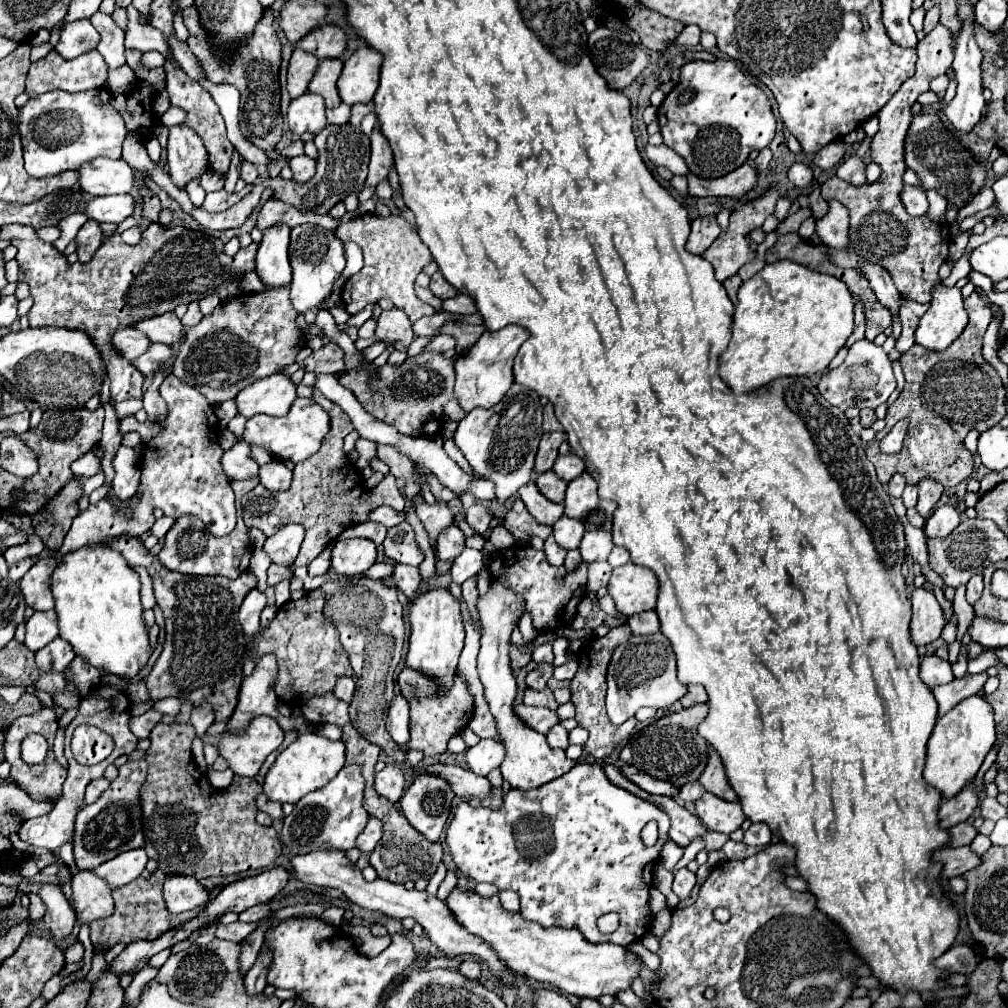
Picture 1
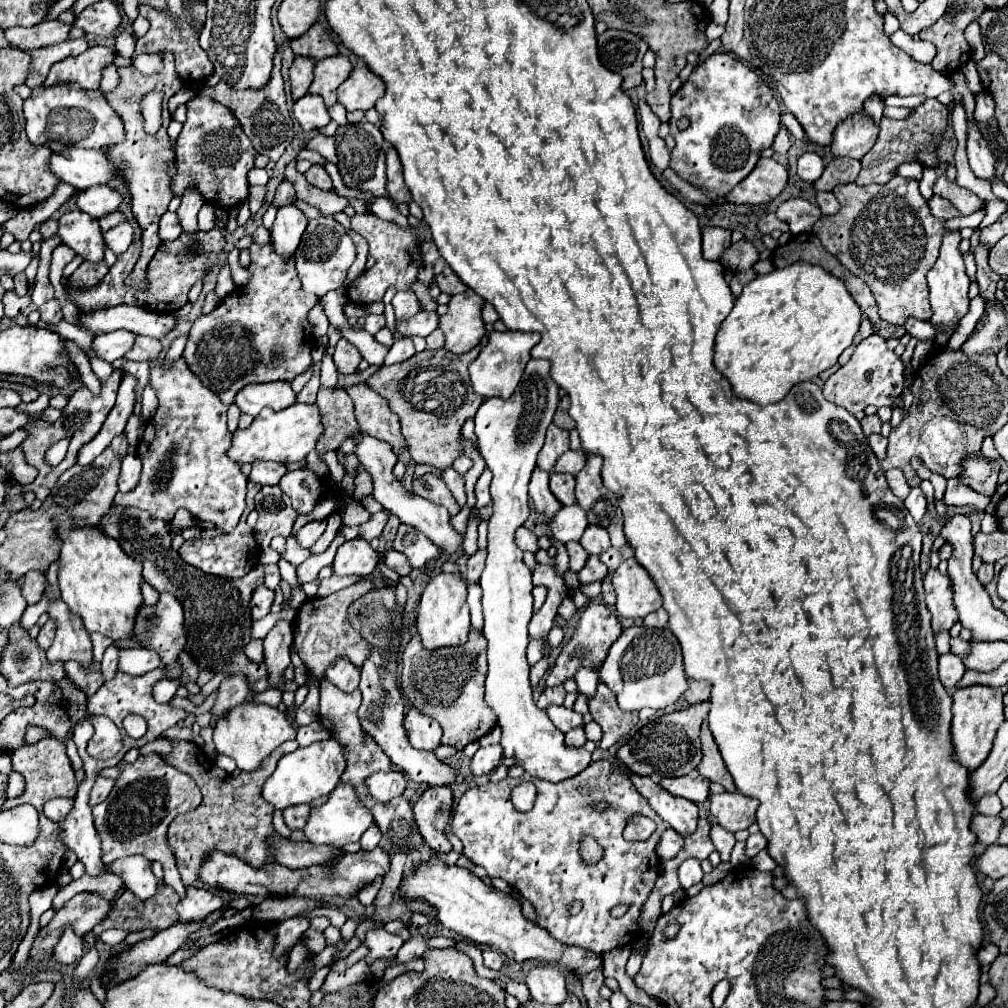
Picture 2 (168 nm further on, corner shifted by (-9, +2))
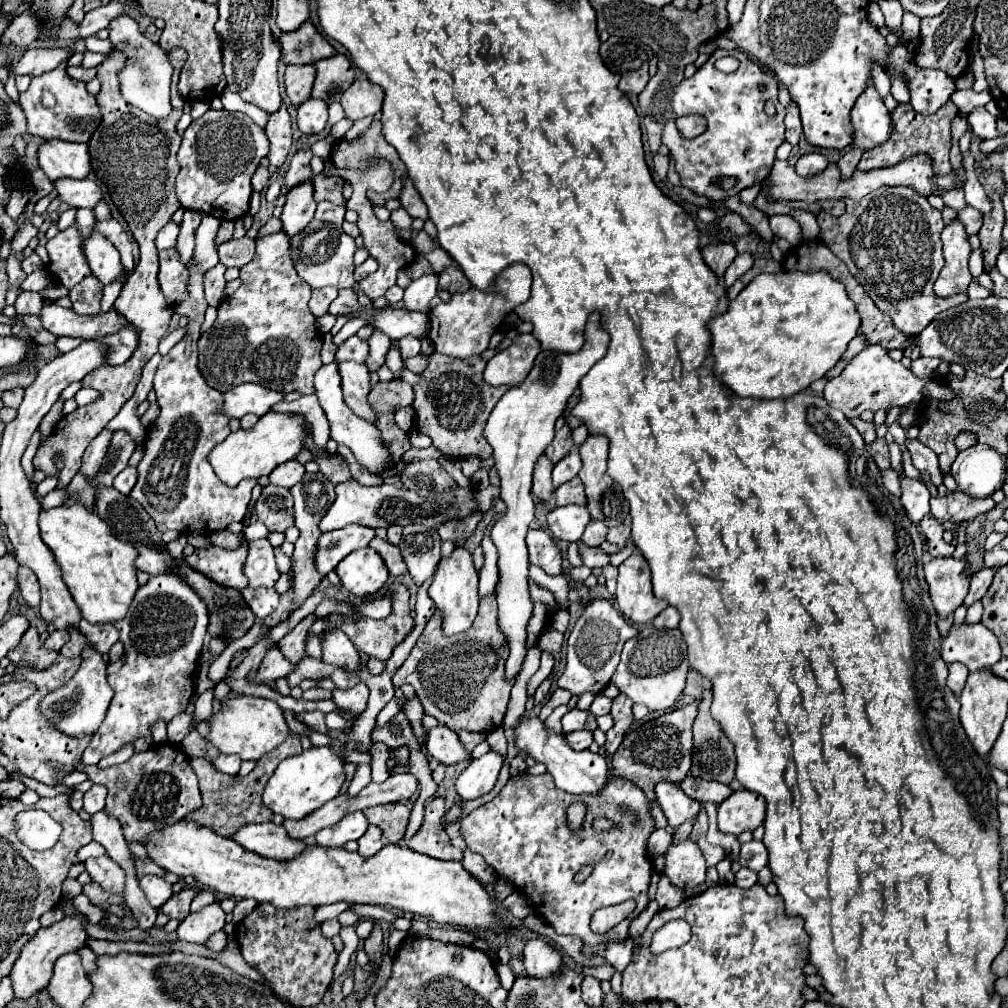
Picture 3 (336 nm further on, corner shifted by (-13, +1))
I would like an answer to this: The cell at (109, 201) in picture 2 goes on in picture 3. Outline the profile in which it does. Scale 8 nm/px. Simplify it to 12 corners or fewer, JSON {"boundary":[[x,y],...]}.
{"boundary":[[60,179],[60,199],[76,209],[94,209],[102,199],[90,179]]}

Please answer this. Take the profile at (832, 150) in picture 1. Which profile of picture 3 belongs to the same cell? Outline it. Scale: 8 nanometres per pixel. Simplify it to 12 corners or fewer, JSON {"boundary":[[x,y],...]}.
{"boundary":[[874,87],[852,107],[852,149],[888,141],[890,113]]}

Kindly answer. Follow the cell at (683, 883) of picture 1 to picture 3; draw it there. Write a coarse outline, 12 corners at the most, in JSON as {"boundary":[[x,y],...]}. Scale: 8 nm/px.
{"boundary":[[690,839],[670,845],[664,873],[680,889],[702,885],[706,863]]}

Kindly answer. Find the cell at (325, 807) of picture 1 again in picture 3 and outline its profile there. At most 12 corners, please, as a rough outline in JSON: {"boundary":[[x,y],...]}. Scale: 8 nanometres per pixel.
{"boundary":[[362,811],[346,813],[340,823],[318,831],[322,847],[344,847],[360,839],[370,823]]}

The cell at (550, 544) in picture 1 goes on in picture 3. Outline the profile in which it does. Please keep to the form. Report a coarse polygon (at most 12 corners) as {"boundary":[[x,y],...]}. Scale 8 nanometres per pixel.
{"boundary":[[578,541],[580,559],[590,569],[608,565],[600,547],[592,549]]}

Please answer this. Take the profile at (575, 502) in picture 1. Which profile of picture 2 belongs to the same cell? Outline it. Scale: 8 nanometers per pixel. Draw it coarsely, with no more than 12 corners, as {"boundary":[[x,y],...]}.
{"boundary":[[586,454],[576,500],[588,522],[608,528],[622,518],[602,484],[602,458]]}

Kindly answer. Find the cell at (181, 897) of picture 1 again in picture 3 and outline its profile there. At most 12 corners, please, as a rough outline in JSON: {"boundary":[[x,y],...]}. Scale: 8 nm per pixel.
{"boundary":[[220,903],[192,911],[176,929],[178,939],[204,945],[224,927]]}

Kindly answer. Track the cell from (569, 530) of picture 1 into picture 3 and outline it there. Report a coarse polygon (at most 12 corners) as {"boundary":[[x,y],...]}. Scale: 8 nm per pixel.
{"boundary":[[556,507],[548,513],[554,539],[578,541],[590,523],[586,507]]}

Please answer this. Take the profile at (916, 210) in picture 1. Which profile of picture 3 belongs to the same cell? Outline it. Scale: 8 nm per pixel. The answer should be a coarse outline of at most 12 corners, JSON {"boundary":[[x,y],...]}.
{"boundary":[[964,207],[956,219],[966,227],[966,233],[978,233],[982,213]]}

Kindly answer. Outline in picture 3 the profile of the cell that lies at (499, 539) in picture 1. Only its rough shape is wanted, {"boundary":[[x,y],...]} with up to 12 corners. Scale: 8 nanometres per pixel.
{"boundary":[[530,529],[530,563],[560,575],[562,553],[548,531]]}

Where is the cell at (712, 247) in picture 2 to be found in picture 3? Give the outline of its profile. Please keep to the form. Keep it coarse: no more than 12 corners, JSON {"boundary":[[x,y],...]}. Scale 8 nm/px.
{"boundary":[[710,241],[702,247],[706,265],[722,279],[736,257],[732,243]]}

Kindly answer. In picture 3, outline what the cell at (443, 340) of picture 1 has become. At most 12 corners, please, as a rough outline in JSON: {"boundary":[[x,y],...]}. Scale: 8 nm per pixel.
{"boundary":[[510,265],[502,293],[472,287],[430,309],[436,351],[486,351],[504,315],[530,299],[530,269]]}

